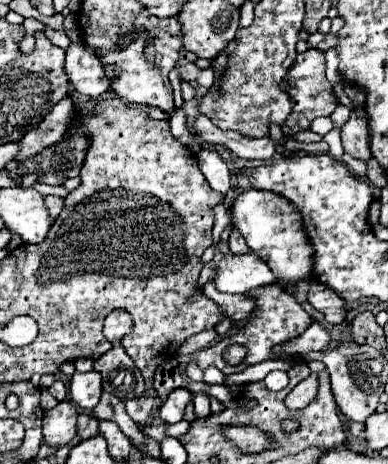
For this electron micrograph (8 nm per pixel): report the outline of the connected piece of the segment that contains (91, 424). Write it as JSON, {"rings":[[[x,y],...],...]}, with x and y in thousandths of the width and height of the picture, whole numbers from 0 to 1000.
{"rings":[[[209,888],[204,901],[198,901],[198,935],[219,948],[219,944],[235,944],[235,940],[250,940],[255,935],[255,905],[235,892],[219,892]]]}

